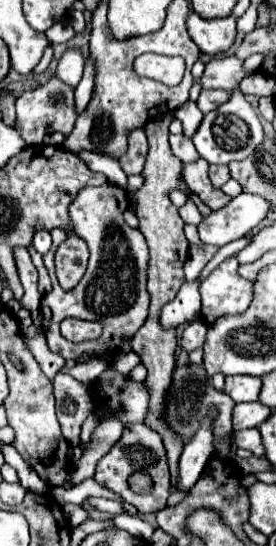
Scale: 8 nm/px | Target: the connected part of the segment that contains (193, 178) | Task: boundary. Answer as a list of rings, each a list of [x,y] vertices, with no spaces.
[[[198,158],[194,162],[186,162],[182,174],[184,174],[184,182],[192,188],[192,192],[198,194],[200,200],[212,210],[220,210],[230,202],[230,196],[226,196],[222,190],[216,192],[216,188],[210,184],[206,160]]]

